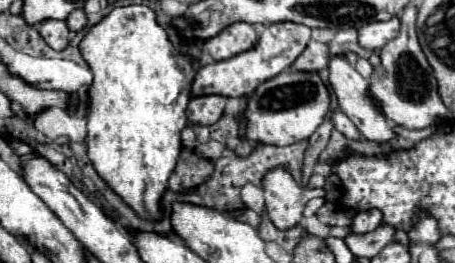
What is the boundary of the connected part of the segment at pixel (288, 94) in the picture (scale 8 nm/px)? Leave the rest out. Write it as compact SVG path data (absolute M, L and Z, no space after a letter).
M283 72L263 82L247 104L245 134L255 142L271 142L275 146L289 146L311 138L323 118L329 114L331 94L319 72Z

